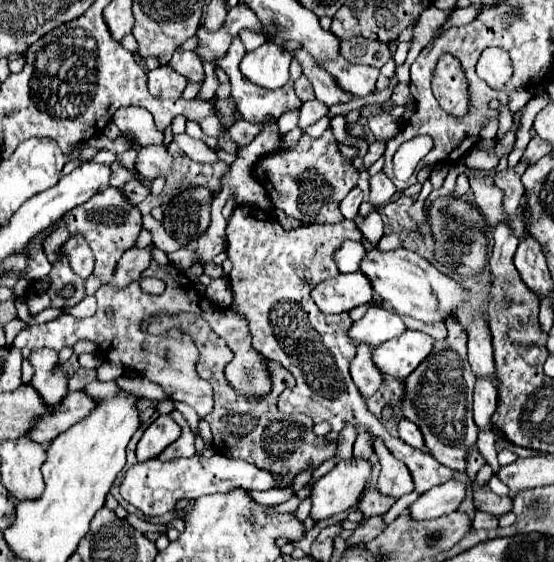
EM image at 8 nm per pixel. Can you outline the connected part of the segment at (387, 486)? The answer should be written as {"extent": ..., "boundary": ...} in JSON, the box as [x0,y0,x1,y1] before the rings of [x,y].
{"extent":[373,438,413,498],"boundary":[[[379,438],[375,440],[373,448],[381,460],[381,474],[377,480],[379,492],[393,498],[401,498],[403,494],[413,492],[413,480],[407,466],[401,460],[393,458],[391,452],[383,446],[383,442],[379,442]]]}

